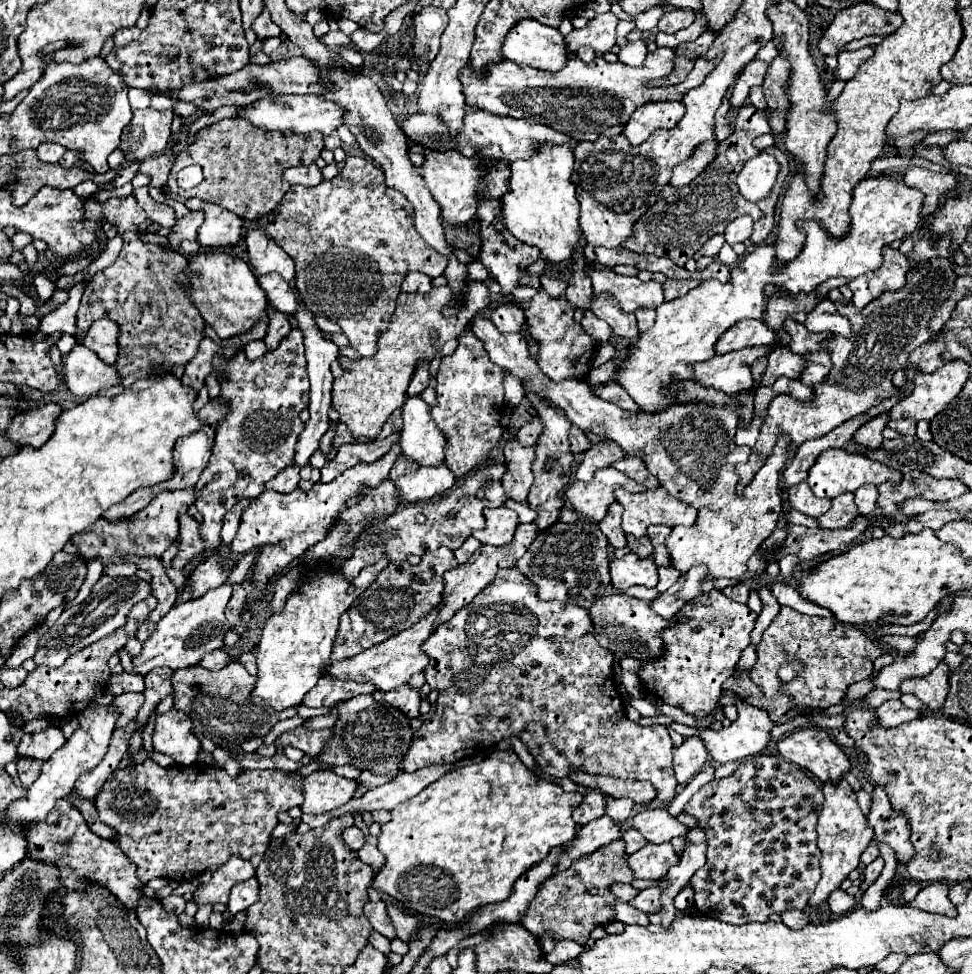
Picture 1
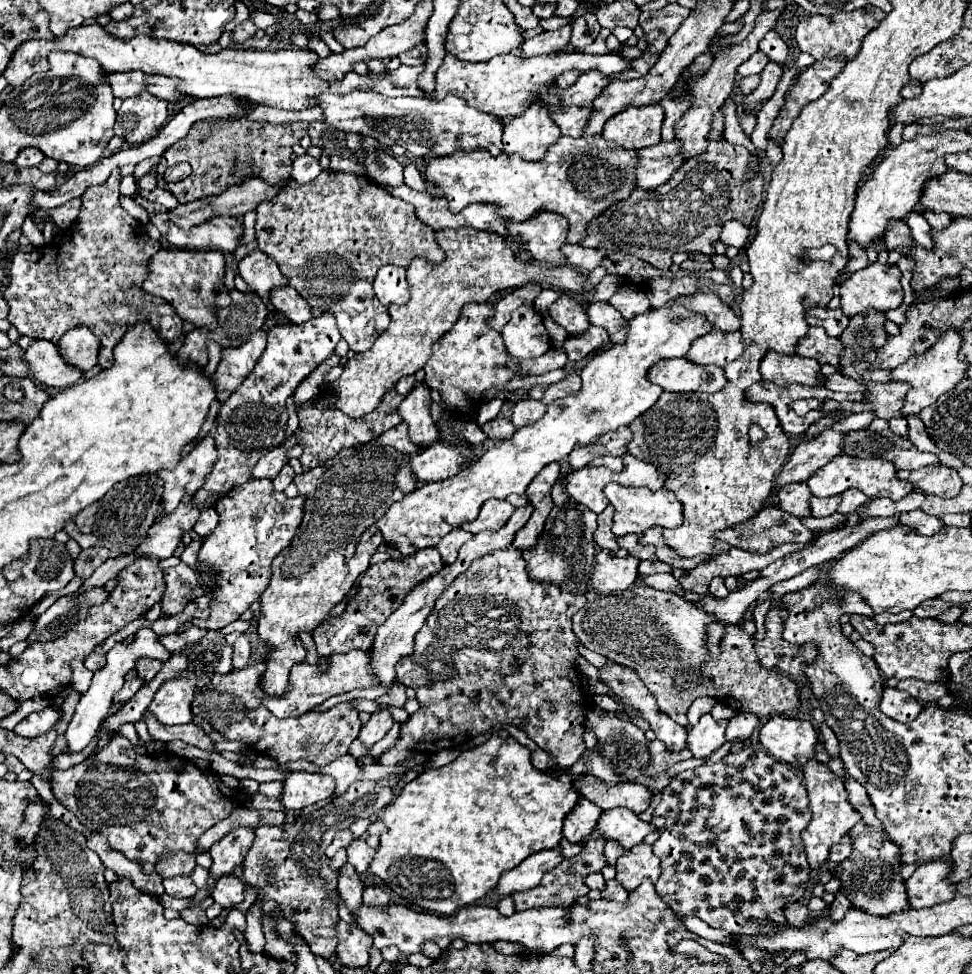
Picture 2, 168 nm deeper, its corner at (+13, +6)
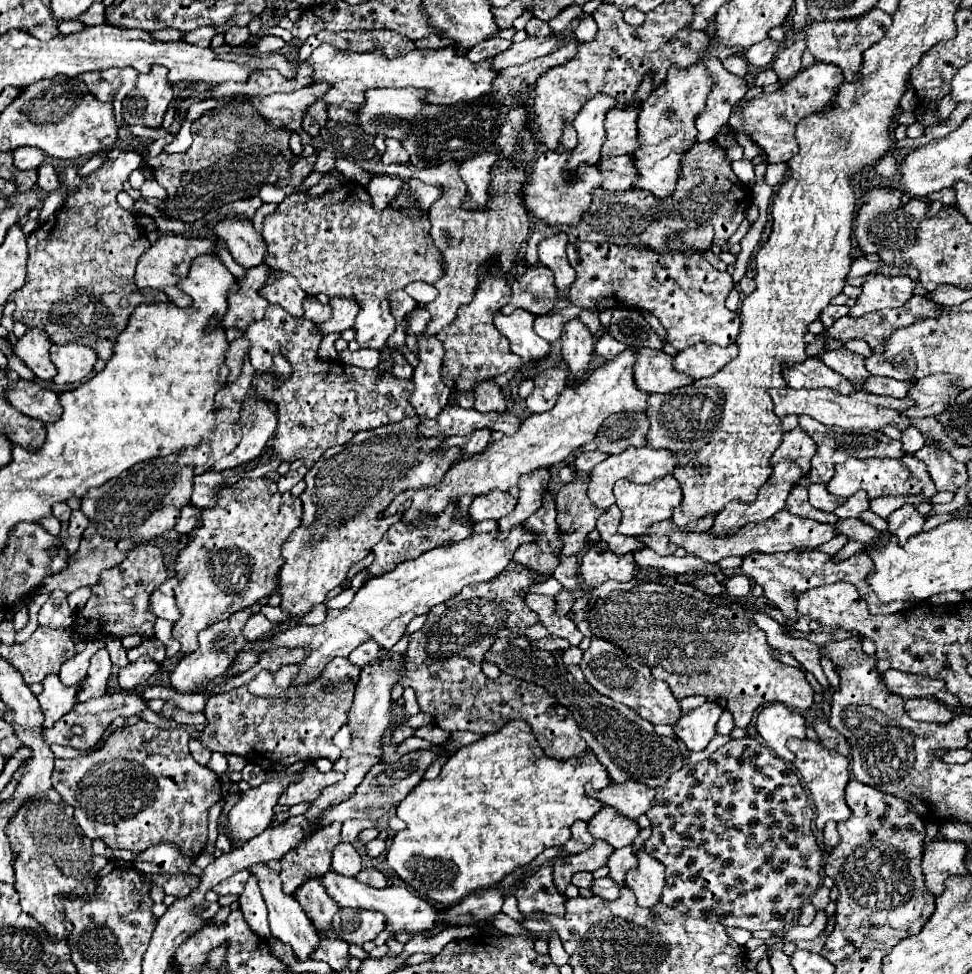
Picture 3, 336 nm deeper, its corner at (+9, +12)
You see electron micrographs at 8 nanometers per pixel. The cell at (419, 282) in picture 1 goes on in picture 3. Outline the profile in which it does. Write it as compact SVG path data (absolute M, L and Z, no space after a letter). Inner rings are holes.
M410 283L410 285L406 285L406 289L404 289L416 303L420 303L420 305L426 305L426 303L430 303L430 301L434 301L436 299L436 295L438 295L438 291L436 291L436 287L434 285L428 285L428 283Z

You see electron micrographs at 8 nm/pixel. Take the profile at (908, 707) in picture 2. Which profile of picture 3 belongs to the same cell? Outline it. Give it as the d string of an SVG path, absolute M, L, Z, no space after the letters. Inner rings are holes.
M908 699L906 701L906 713L914 721L928 721L928 723L948 723L952 721L952 711L948 711L942 703L936 699Z

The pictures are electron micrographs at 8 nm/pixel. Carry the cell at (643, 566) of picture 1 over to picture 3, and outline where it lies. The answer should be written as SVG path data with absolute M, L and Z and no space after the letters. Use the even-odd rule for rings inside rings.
M600 541L600 543L590 545L588 551L582 555L578 573L582 577L582 583L588 589L594 589L610 579L616 579L616 581L634 579L632 577L634 567L636 567L636 561L632 553L620 557L612 553L604 541Z

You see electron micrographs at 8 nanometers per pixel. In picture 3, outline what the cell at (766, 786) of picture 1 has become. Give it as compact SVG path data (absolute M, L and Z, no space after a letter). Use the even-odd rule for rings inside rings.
M752 737L732 739L726 745L722 745L718 751L714 751L708 759L704 759L700 763L694 763L694 765L686 763L678 773L670 775L670 781L666 781L666 785L658 785L654 805L646 813L646 817L650 819L652 835L650 835L648 841L644 841L644 851L648 851L654 859L658 859L666 867L666 887L662 891L660 901L668 907L678 909L680 913L684 913L688 917L718 921L724 927L740 927L740 929L748 929L748 931L782 931L796 923L802 905L806 905L820 887L820 881L822 881L822 875L820 875L822 851L816 845L816 839L814 839L814 833L812 833L814 811L808 803L806 791L800 783L800 777L770 747L762 745L760 741L756 741Z

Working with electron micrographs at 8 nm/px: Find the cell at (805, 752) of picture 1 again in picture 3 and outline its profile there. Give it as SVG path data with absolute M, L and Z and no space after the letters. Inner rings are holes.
M768 705L768 707L764 707L758 713L756 729L762 735L762 739L766 741L766 745L770 749L774 749L774 753L784 761L792 761L792 753L788 751L786 741L790 737L806 739L806 721L804 721L804 717L798 711L794 711L786 705Z

